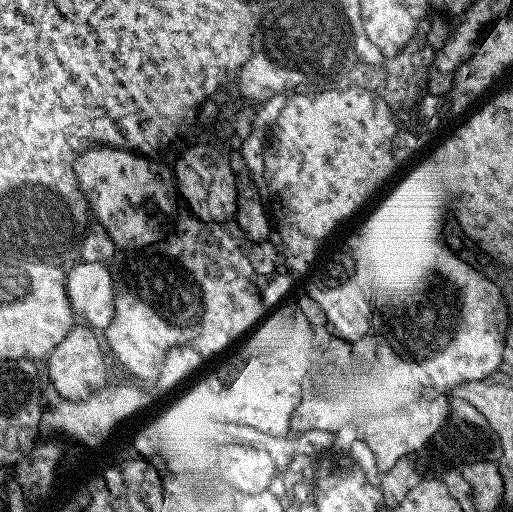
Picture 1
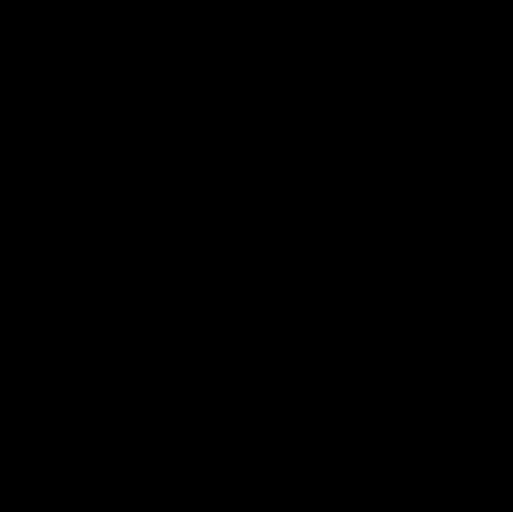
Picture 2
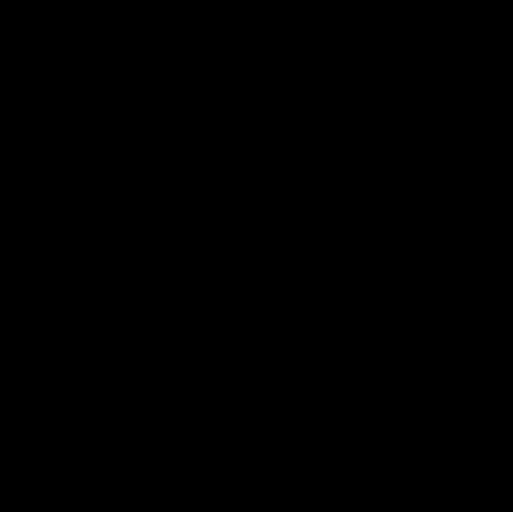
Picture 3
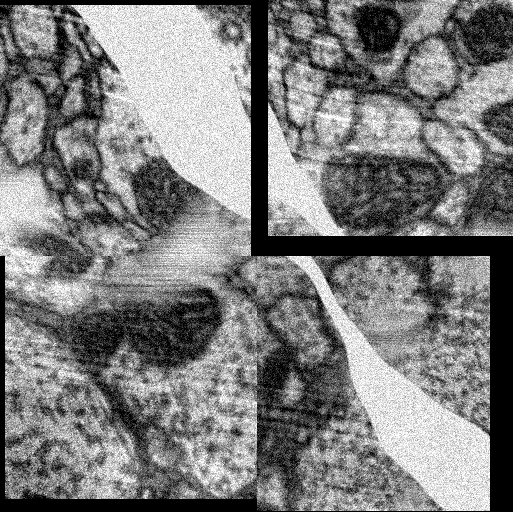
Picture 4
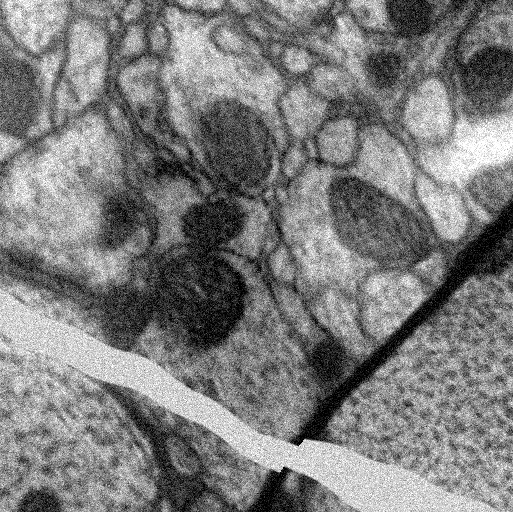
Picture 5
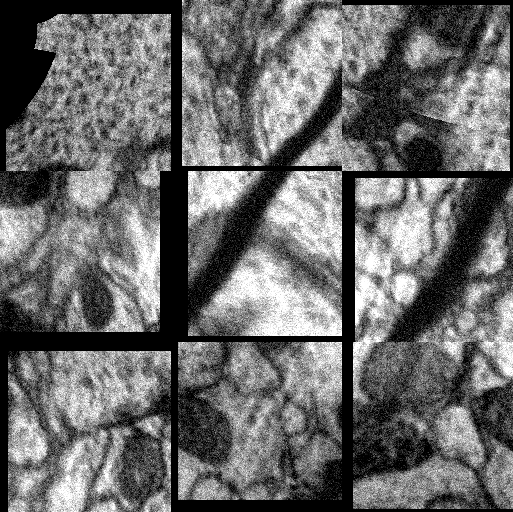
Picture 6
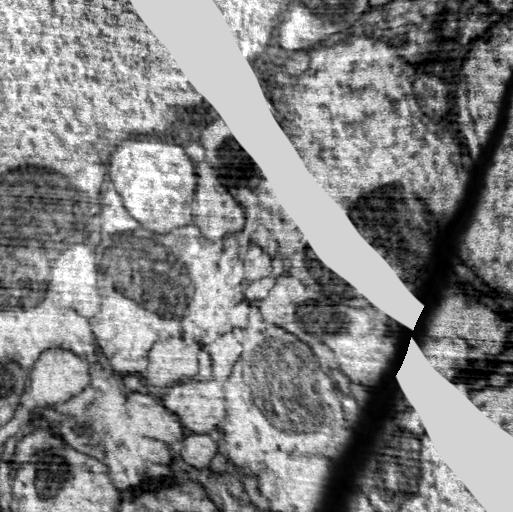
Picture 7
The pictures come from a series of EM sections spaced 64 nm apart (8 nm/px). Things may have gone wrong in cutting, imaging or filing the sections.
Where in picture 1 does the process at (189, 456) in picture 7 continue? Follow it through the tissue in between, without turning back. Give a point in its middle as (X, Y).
(147, 438)

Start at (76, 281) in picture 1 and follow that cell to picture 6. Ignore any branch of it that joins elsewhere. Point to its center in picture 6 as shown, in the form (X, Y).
(458, 438)

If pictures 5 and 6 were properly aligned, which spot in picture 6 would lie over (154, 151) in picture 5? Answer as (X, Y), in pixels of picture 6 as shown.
(19, 373)

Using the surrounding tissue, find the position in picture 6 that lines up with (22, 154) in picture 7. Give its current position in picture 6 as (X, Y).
(56, 157)

